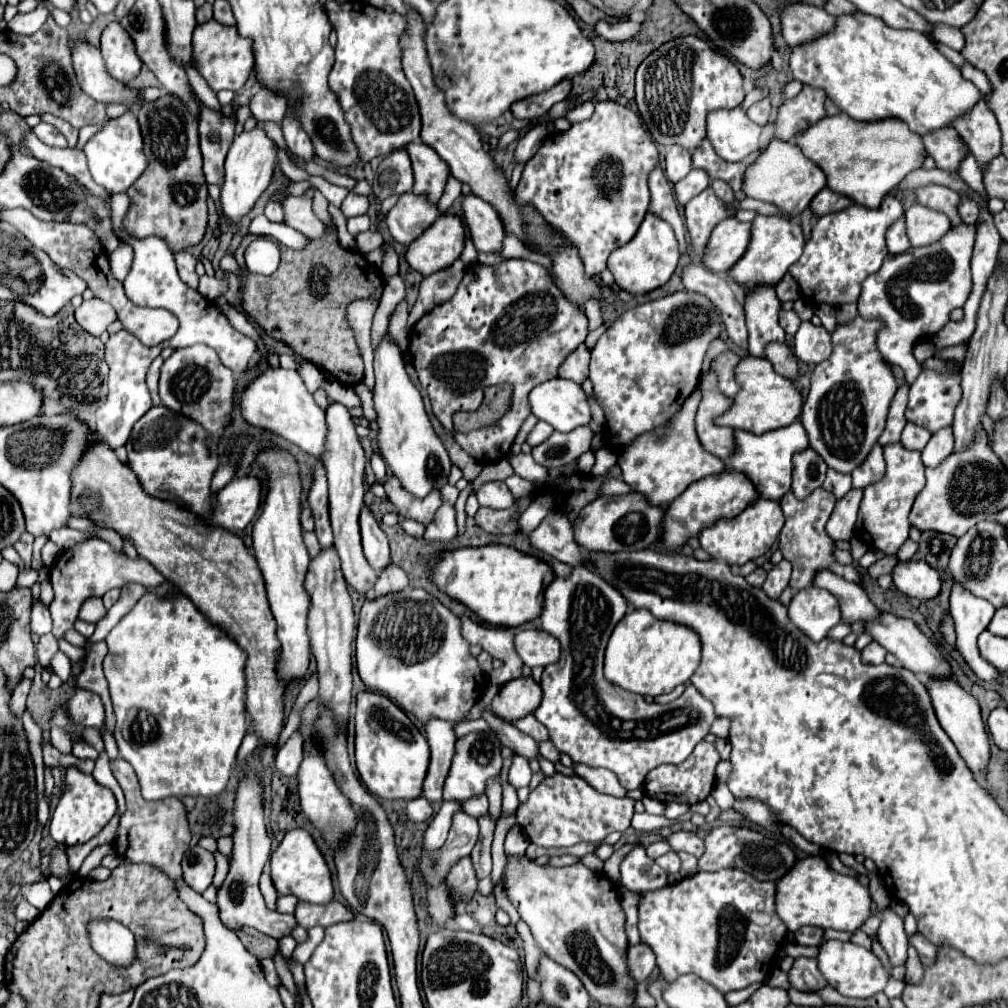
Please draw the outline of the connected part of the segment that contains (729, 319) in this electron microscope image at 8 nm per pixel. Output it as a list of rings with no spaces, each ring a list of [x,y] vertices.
[[[690,262],[682,266],[682,284],[686,290],[702,292],[706,298],[710,298],[712,304],[722,314],[728,336],[738,346],[746,346],[746,324],[744,324],[742,298],[736,296],[734,288],[722,276],[710,272],[704,266]]]

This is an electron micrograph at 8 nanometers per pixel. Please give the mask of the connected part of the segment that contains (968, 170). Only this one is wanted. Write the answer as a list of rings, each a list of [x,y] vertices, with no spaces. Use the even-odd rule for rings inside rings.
[[[966,148],[966,160],[962,160],[962,168],[958,168],[958,174],[972,190],[976,190],[978,194],[982,194],[986,198],[984,184],[982,184],[982,172],[980,172],[974,156],[970,156],[970,148]]]

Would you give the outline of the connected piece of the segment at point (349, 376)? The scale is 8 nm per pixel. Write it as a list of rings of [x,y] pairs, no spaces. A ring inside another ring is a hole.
[[[332,226],[324,230],[320,238],[310,238],[306,248],[292,250],[284,244],[278,244],[282,262],[278,270],[270,276],[262,274],[248,274],[244,280],[244,310],[256,324],[274,340],[280,340],[292,346],[298,354],[302,354],[308,362],[316,364],[320,370],[330,374],[340,384],[356,386],[364,374],[364,362],[360,348],[356,344],[354,332],[346,320],[346,308],[354,300],[380,300],[384,292],[384,282],[380,270],[370,264],[362,252],[342,248],[338,240],[338,228]]]

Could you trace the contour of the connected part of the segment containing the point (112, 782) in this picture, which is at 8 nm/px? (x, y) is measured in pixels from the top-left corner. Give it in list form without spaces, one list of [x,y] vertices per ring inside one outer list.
[[[102,752],[102,754],[100,754],[100,758],[98,758],[98,772],[96,772],[96,780],[98,780],[100,784],[108,786],[108,788],[114,792],[116,802],[118,802],[118,814],[122,814],[122,812],[124,812],[124,794],[122,794],[122,788],[118,786],[116,778],[112,776],[112,770],[110,770],[110,764],[108,764],[108,756],[106,756],[106,752]]]

